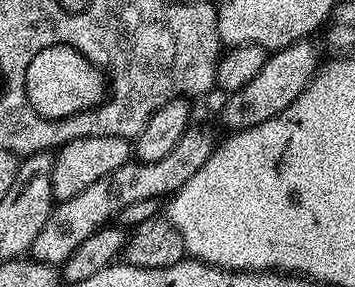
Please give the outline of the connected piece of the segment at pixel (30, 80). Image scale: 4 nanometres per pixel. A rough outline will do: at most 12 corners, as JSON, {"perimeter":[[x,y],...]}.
{"perimeter":[[47,46],[25,73],[30,107],[67,119],[100,106],[104,74],[71,46]]}

